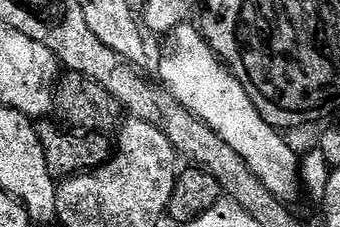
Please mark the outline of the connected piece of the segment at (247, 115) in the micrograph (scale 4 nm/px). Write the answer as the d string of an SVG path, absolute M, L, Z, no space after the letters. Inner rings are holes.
M184 22L171 33L171 43L159 63L160 84L179 104L204 122L223 143L242 157L273 196L284 203L292 203L297 192L302 192L303 182L299 170L299 153L284 141L282 134L268 125L259 115L253 101L243 87L201 37L192 22Z

